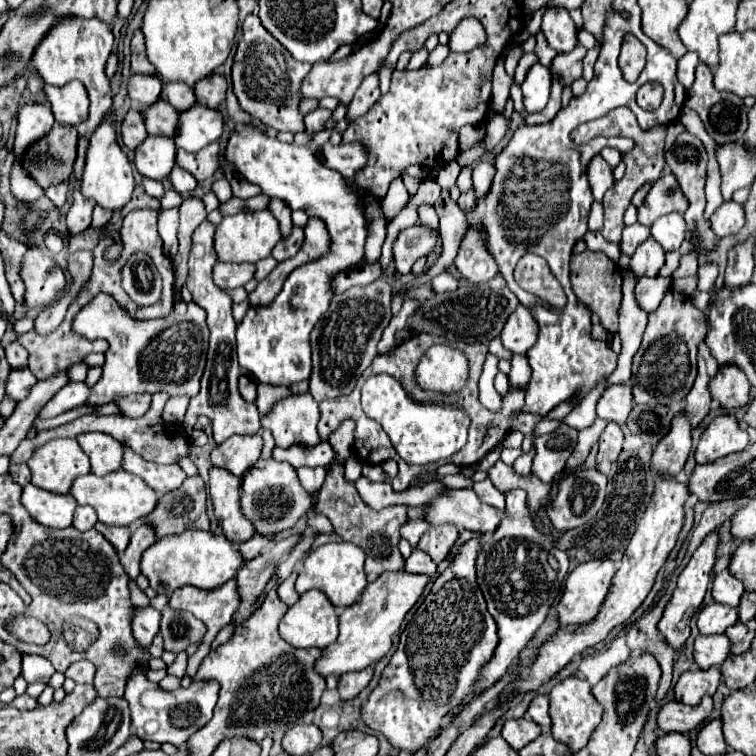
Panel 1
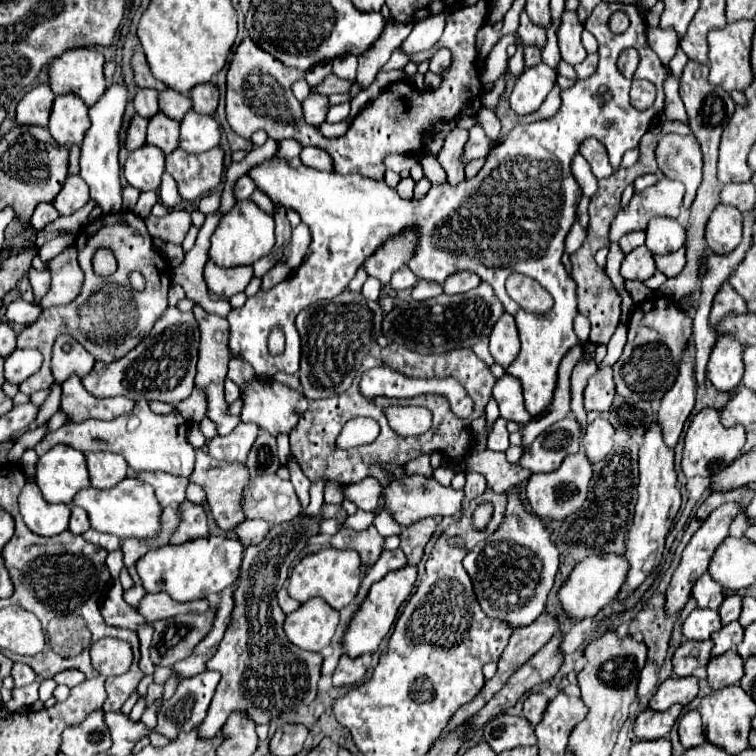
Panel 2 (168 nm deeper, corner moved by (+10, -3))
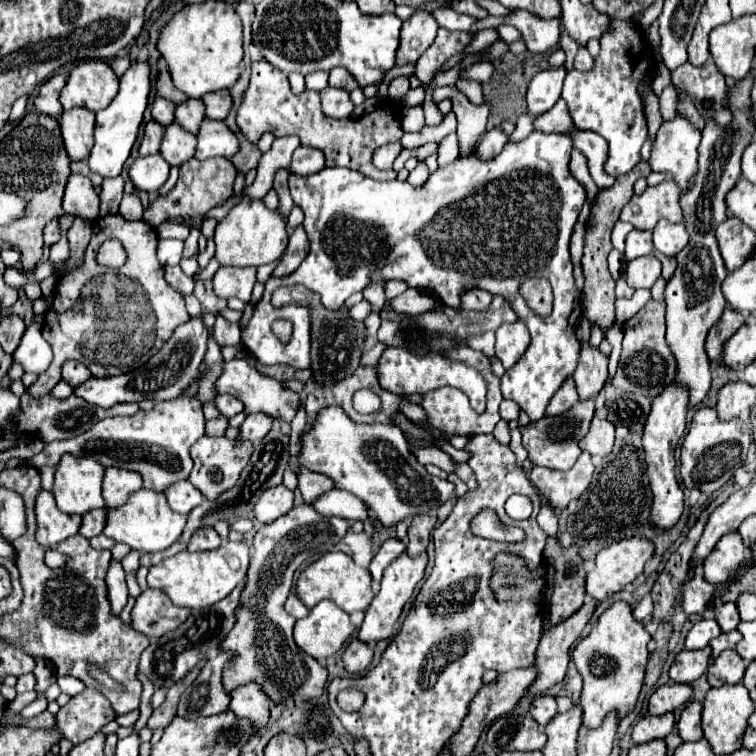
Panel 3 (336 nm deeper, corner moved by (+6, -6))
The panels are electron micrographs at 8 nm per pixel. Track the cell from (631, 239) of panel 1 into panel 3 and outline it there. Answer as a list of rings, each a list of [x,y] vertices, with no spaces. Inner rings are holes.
[[[632,230],[626,238],[626,260],[634,260],[638,256],[646,256],[654,250],[652,246],[652,232],[640,232],[640,230]]]

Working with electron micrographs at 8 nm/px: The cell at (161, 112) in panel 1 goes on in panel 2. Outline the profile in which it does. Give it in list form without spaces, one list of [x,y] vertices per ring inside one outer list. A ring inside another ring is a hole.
[[[156,113],[150,117],[148,125],[148,143],[156,145],[158,149],[164,151],[164,155],[170,155],[178,147],[180,139],[180,123],[170,119],[164,113]]]

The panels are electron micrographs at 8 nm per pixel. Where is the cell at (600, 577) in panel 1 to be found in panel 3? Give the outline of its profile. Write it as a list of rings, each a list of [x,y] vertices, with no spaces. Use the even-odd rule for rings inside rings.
[[[628,538],[628,540],[620,540],[620,542],[614,542],[614,544],[602,548],[596,554],[594,570],[590,570],[586,576],[586,594],[590,598],[602,602],[610,594],[620,592],[624,586],[632,584],[638,574],[642,574],[644,564],[652,558],[652,552],[654,552],[654,546],[642,538]]]

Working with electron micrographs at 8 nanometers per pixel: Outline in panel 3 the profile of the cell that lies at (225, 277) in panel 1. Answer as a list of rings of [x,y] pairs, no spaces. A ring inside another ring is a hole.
[[[218,268],[214,274],[214,292],[220,298],[240,298],[250,300],[252,288],[256,284],[256,268]]]

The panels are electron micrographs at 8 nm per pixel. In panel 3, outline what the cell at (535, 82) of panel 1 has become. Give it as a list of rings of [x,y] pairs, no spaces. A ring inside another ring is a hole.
[[[548,68],[548,70],[538,72],[530,80],[530,86],[528,86],[528,92],[526,92],[528,114],[540,116],[542,112],[550,110],[562,94],[564,78],[566,78],[564,68]]]

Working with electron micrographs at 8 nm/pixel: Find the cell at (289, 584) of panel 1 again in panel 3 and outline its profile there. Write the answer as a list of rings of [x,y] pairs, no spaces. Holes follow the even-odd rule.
[[[292,592],[292,594],[290,594],[290,598],[286,600],[284,608],[286,608],[286,612],[288,612],[288,614],[292,614],[294,618],[304,618],[304,616],[308,614],[308,608],[298,600],[298,596],[296,596],[294,592]]]

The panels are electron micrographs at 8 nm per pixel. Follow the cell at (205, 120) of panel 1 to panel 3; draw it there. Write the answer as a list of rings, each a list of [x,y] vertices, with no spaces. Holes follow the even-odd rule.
[[[206,118],[198,130],[196,158],[198,160],[206,160],[212,156],[232,158],[236,152],[238,152],[238,140],[228,130],[228,126],[224,122]]]

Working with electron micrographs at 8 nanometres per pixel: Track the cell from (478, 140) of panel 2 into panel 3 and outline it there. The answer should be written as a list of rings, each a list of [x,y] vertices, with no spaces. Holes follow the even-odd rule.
[[[522,114],[520,118],[518,118],[518,122],[516,122],[516,128],[514,128],[514,132],[508,136],[510,138],[510,142],[518,142],[518,140],[524,140],[530,132],[532,132],[532,116],[528,116],[528,114]]]

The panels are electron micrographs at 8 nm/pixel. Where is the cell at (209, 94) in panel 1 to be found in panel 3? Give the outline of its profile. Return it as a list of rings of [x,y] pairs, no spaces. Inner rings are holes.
[[[218,90],[202,96],[206,106],[206,118],[210,120],[224,120],[232,108],[232,98],[228,90]]]

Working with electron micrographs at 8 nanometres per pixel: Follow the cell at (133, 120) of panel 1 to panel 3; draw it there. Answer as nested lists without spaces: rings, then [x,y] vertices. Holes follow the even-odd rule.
[[[150,120],[144,128],[144,138],[142,138],[142,144],[138,148],[140,156],[150,156],[150,154],[158,154],[160,152],[160,140],[162,140],[162,134],[164,134],[164,126]]]

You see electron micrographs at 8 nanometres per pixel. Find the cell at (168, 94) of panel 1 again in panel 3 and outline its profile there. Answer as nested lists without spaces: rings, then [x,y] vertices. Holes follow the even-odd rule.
[[[188,98],[186,102],[180,102],[180,104],[176,106],[176,122],[178,122],[184,130],[188,130],[188,132],[192,132],[192,134],[198,132],[200,122],[202,122],[204,118],[206,118],[206,116],[204,116],[204,102],[202,102],[202,100]]]

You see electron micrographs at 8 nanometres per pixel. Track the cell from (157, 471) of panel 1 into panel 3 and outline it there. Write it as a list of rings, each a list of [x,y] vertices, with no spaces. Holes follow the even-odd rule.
[[[188,480],[174,482],[174,486],[170,486],[170,490],[164,490],[164,496],[166,496],[170,508],[180,514],[188,514],[192,508],[196,508],[198,504],[204,502],[204,496]]]

